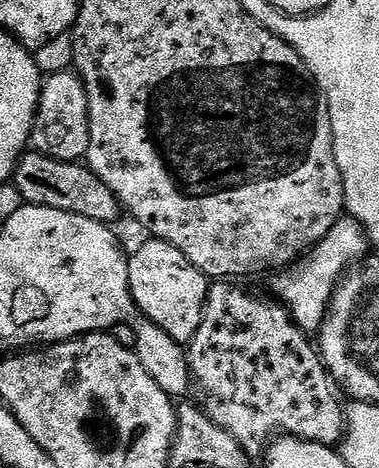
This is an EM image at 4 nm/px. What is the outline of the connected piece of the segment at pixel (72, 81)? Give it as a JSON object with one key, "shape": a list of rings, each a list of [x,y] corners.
{"shape":[[[68,70],[48,76],[41,84],[41,105],[33,122],[32,150],[64,163],[76,163],[84,160],[88,144],[89,110],[80,75]]]}

